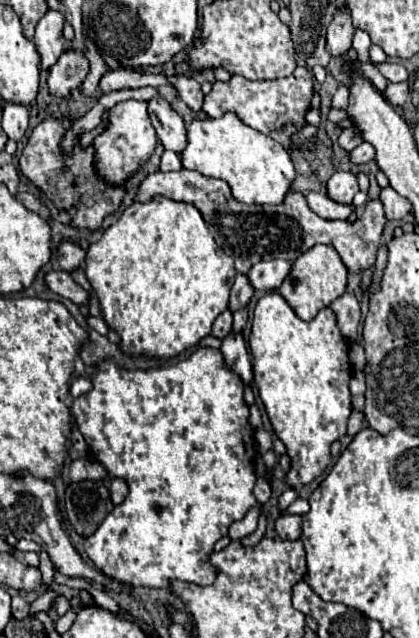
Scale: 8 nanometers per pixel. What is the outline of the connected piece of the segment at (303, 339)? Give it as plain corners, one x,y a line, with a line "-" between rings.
270,292
262,296
254,308
252,334
248,338
248,344
252,354
252,366
254,366
254,382
258,386
260,398
266,406
266,412
276,436
284,442
288,456
292,460
292,466
286,472
284,482
292,488
310,484
312,480
322,476
324,470
332,464
330,446
332,442
342,440
346,436
346,424
352,414
350,390
348,390
348,382
350,382
348,344
340,334
336,316
330,308
322,308
314,320
304,322
296,316
296,312
290,308
290,304
284,300
282,294

